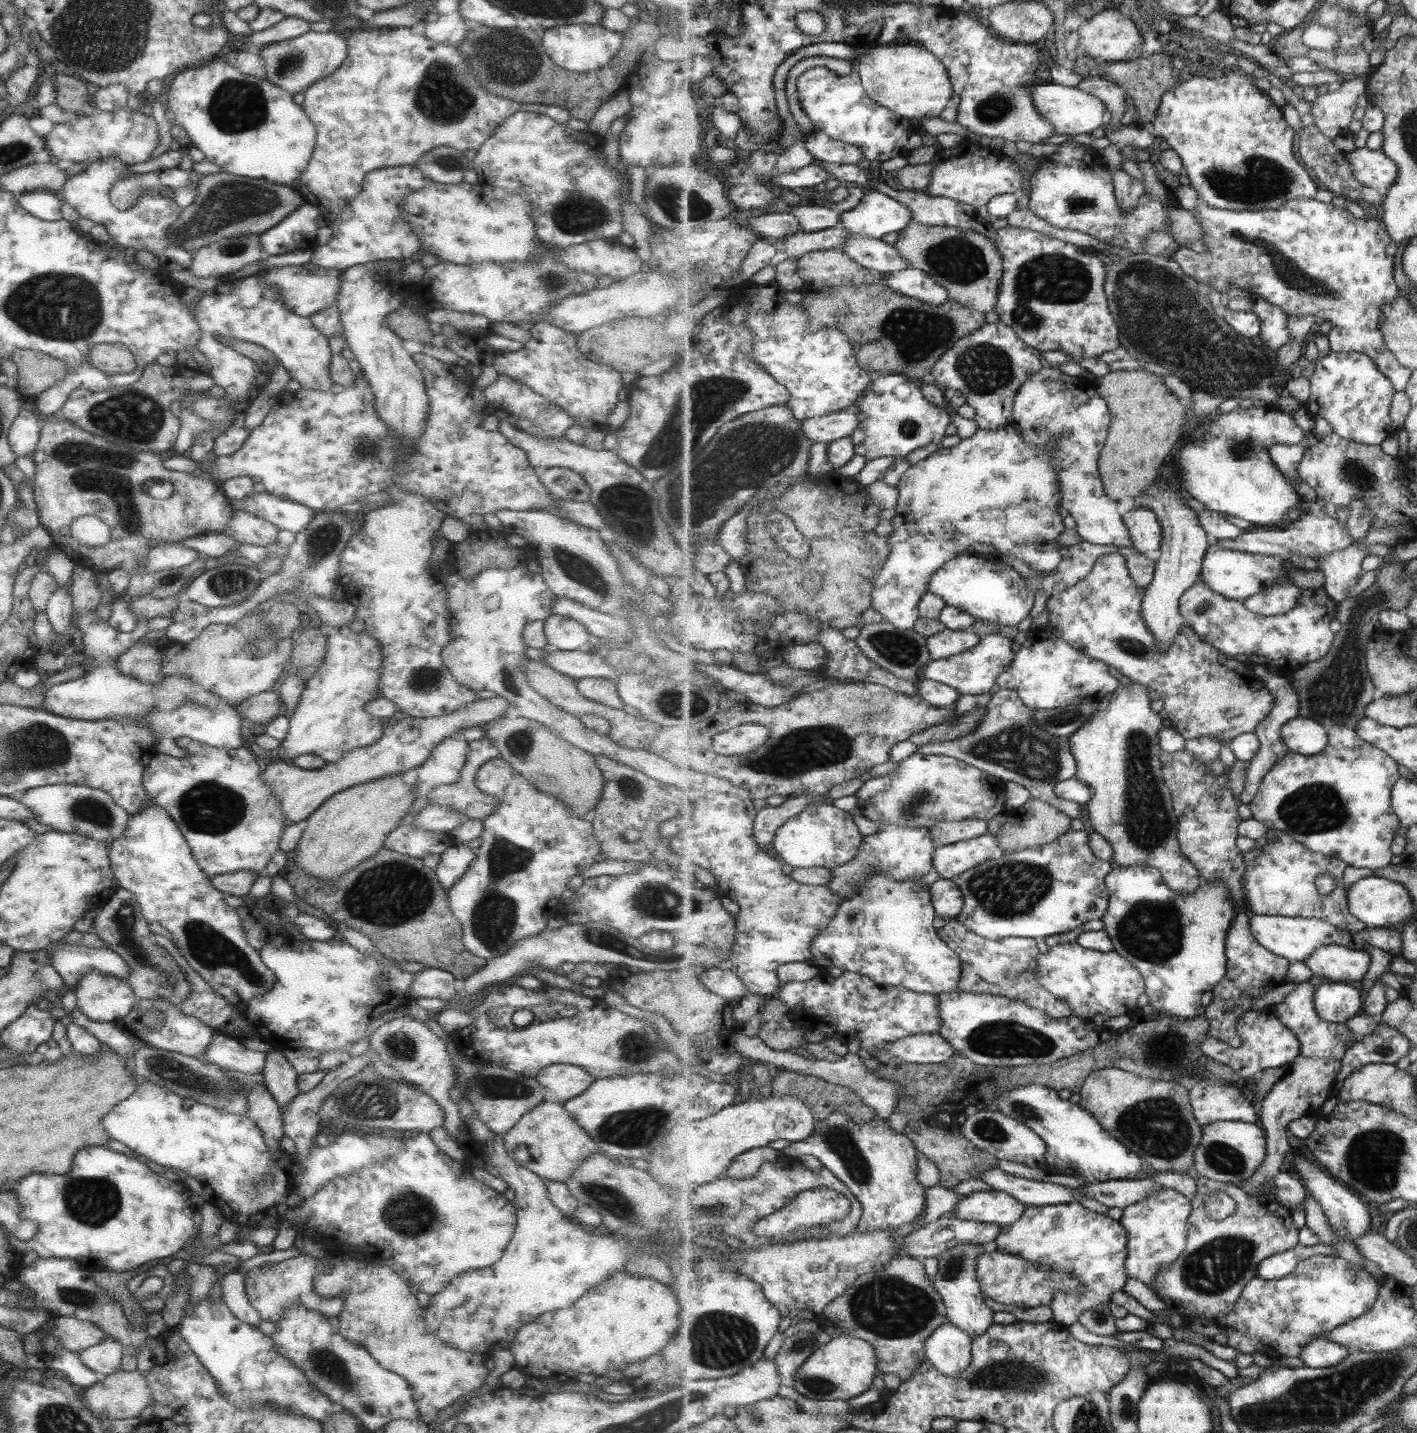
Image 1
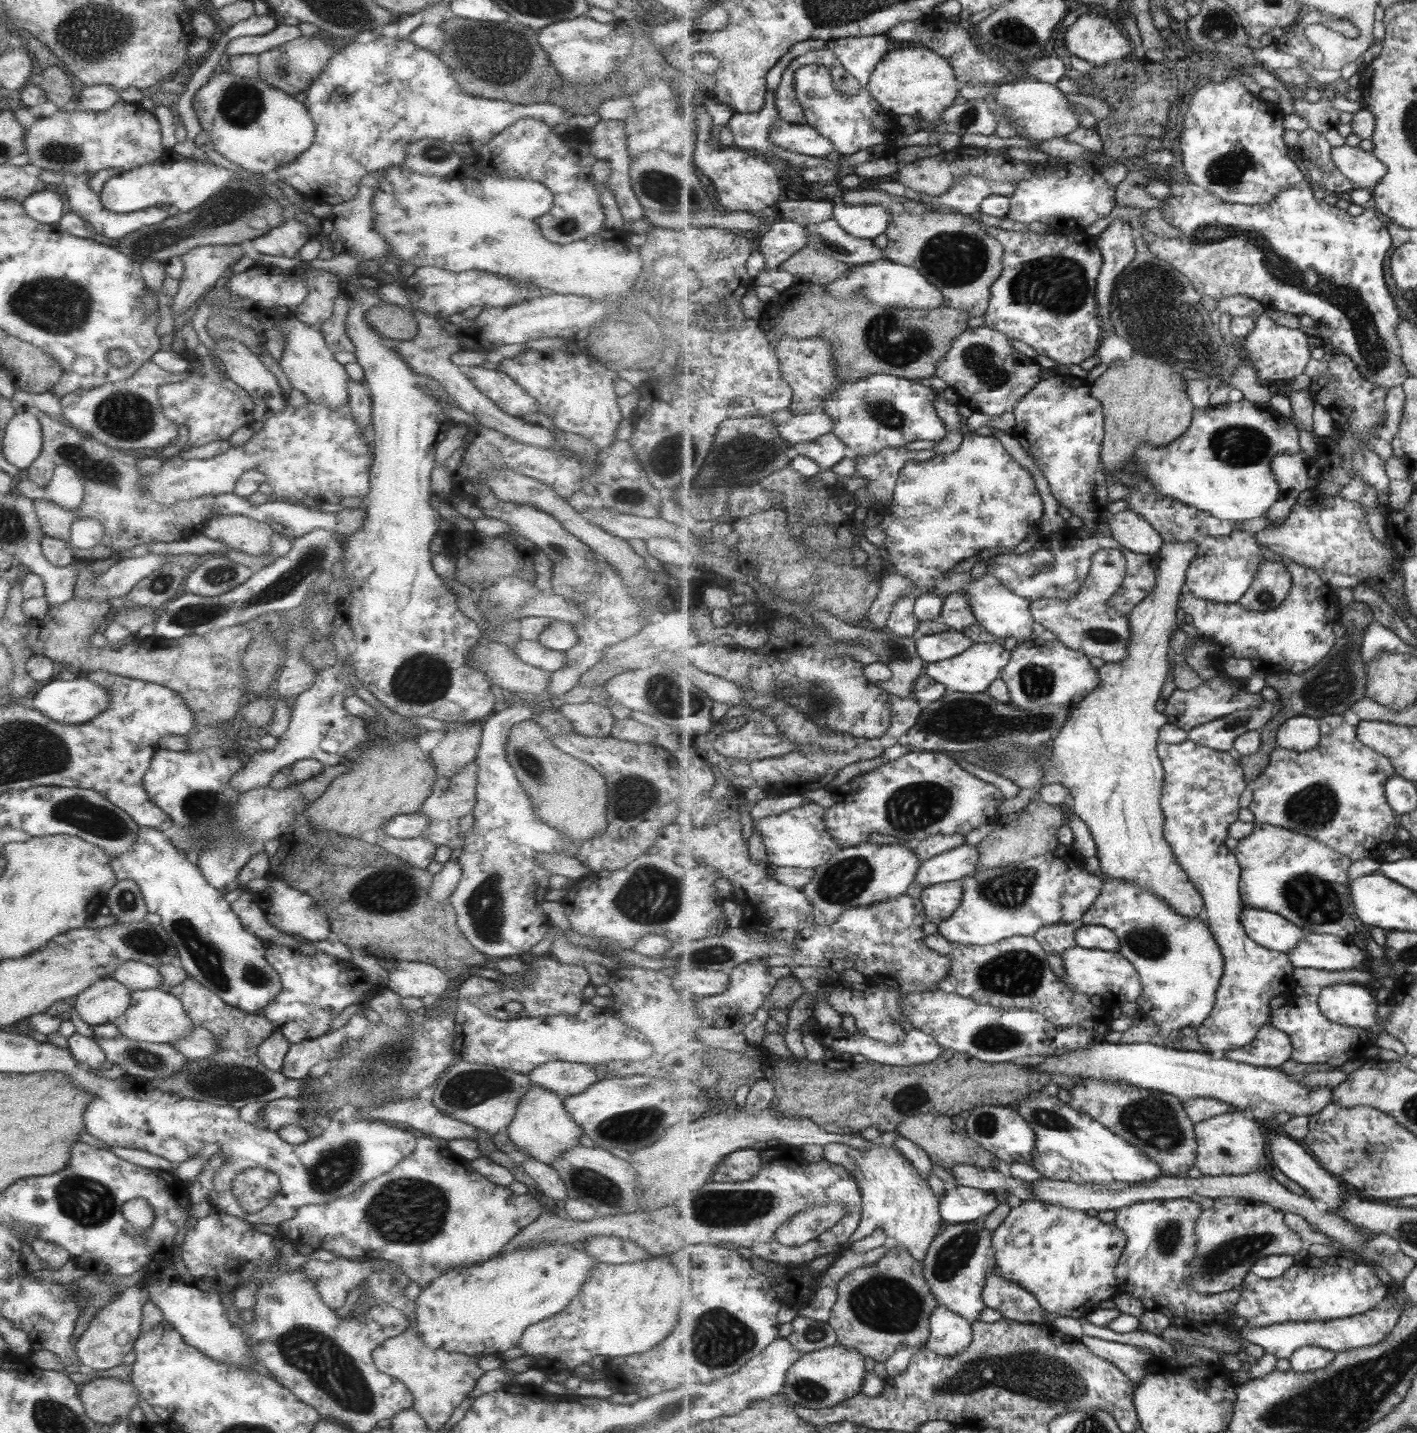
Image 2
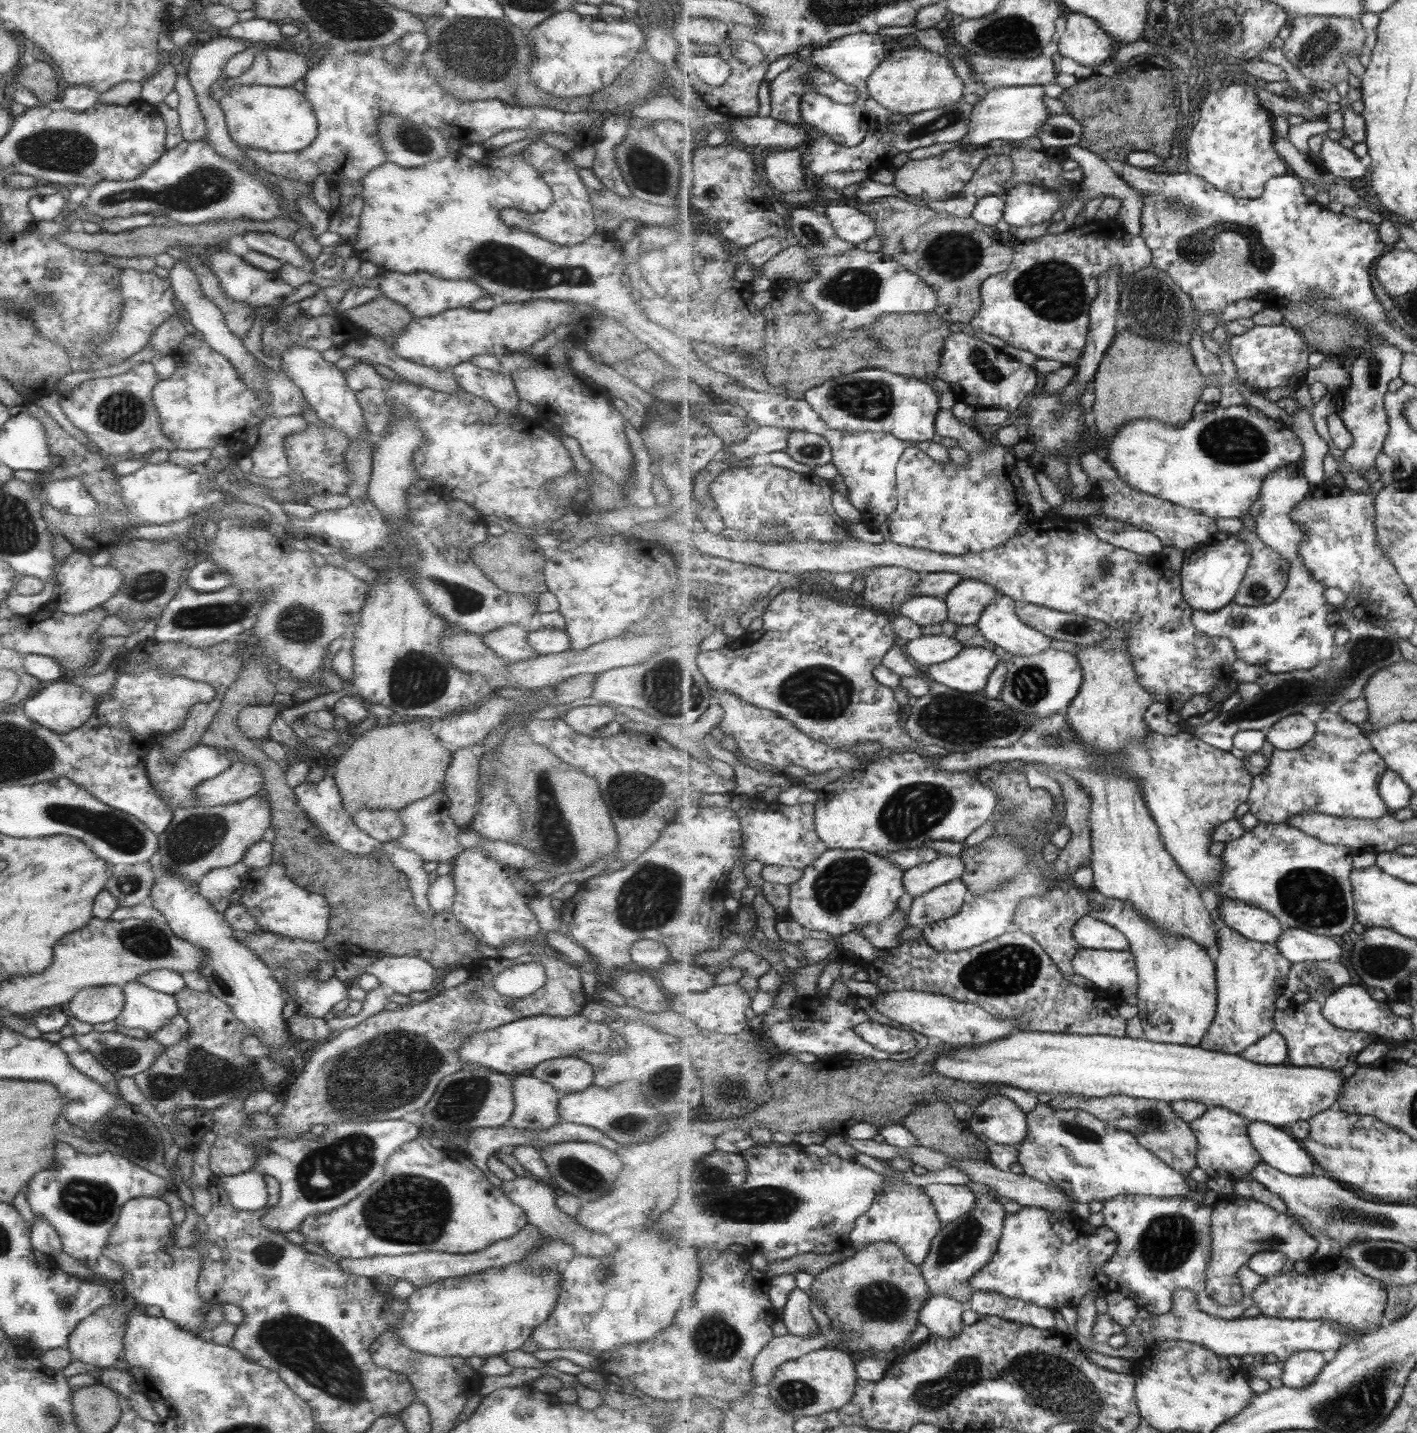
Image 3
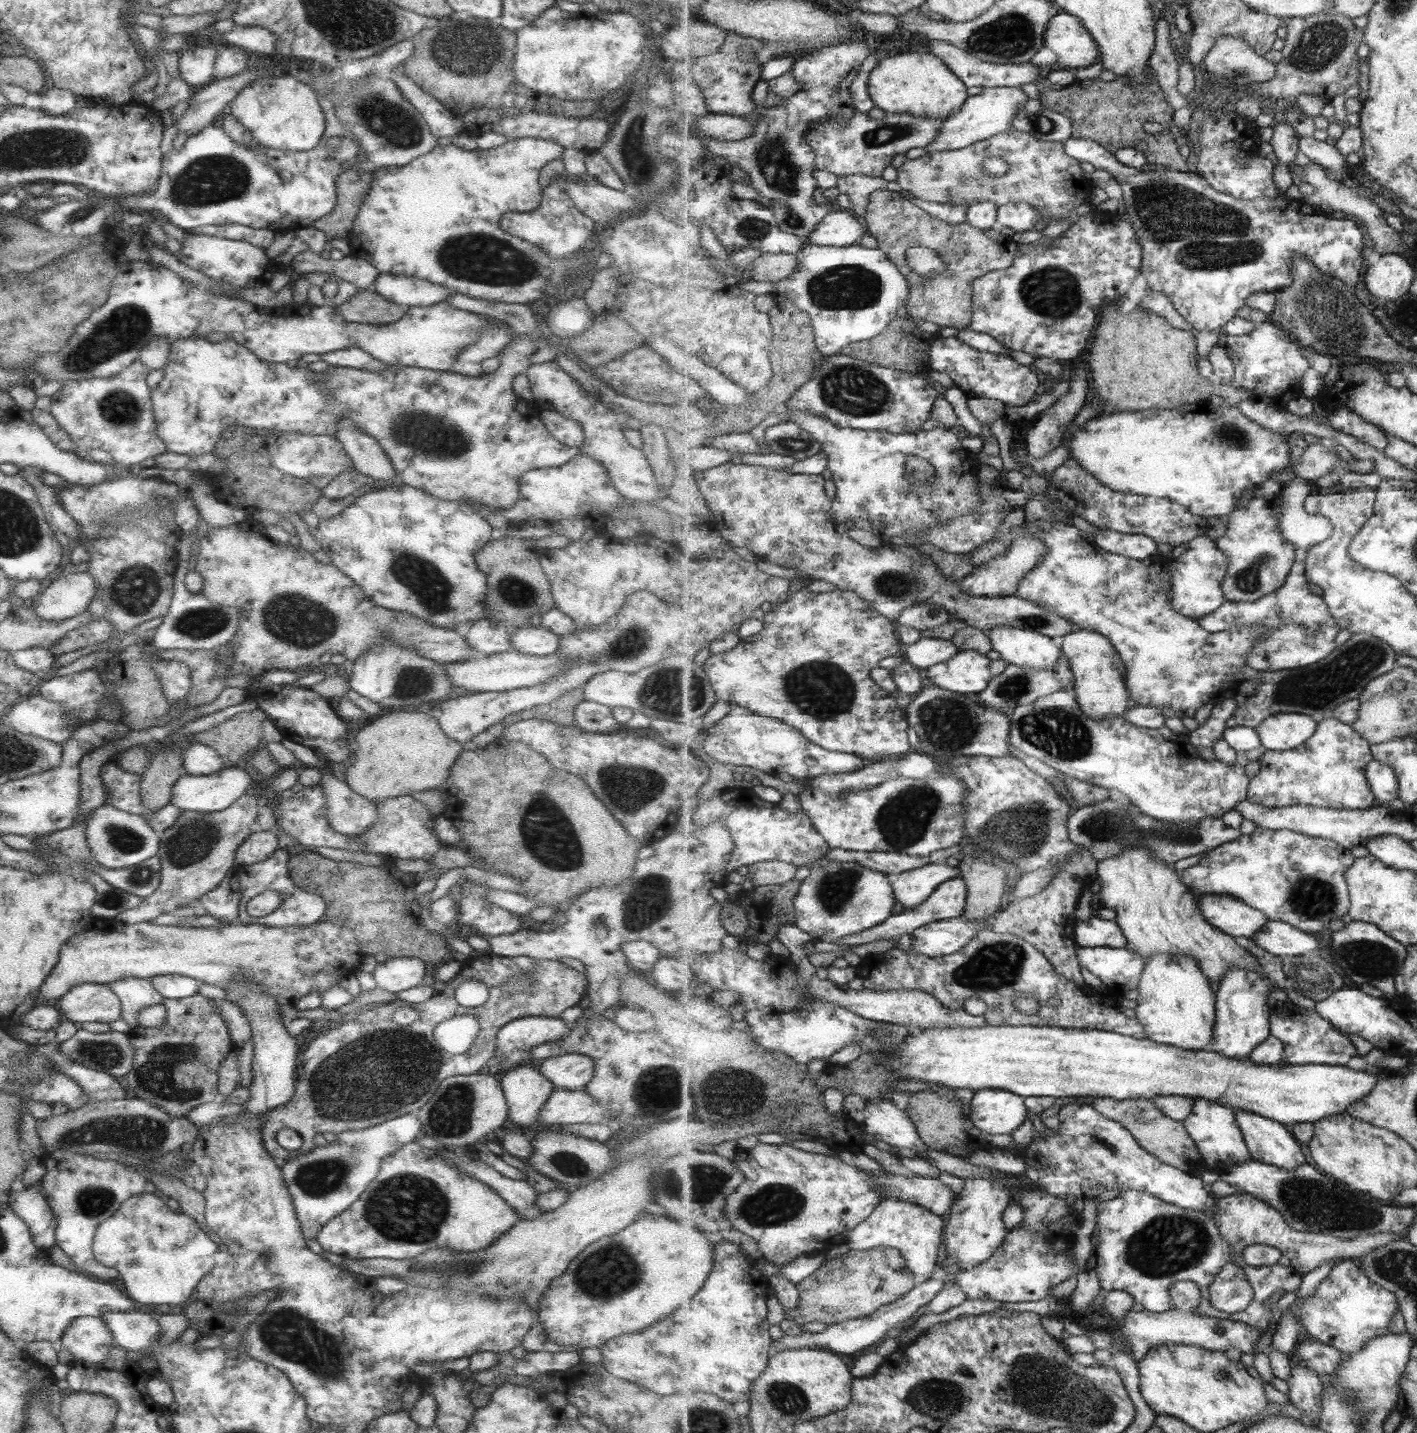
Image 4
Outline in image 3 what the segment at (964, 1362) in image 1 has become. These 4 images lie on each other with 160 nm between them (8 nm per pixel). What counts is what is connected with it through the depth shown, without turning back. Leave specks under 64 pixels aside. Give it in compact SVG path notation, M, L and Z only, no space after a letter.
M932 1295L923 1308L919 1321L929 1328L930 1336L941 1336L947 1340L957 1338L963 1330L964 1304L949 1296Z

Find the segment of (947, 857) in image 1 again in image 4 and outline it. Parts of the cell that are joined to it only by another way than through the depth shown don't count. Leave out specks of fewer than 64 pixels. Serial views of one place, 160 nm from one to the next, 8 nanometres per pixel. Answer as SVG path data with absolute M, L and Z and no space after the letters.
M945 863L929 864L922 868L900 873L894 877L894 895L898 898L904 910L914 910L922 905L944 882L960 876L957 866L947 866Z

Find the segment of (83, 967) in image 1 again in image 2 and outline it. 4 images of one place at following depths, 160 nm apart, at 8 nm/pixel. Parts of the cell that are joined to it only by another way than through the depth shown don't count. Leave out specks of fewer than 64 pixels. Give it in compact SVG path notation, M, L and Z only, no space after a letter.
M116 962L110 976L130 991L159 989L162 978L155 967L137 962Z

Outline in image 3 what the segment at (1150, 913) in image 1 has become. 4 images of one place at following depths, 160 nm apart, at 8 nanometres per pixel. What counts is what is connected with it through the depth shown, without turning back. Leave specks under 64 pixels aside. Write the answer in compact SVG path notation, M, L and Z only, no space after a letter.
M1097 889L1089 891L1088 898L1092 906L1089 915L1111 923L1121 930L1130 940L1130 951L1138 963L1139 988L1136 994L1138 1012L1144 1037L1153 1042L1167 1044L1199 1046L1209 1032L1218 1009L1217 966L1213 952L1203 949L1201 945L1183 938L1179 933L1167 933L1138 913L1133 902L1123 902L1122 899L1107 896Z

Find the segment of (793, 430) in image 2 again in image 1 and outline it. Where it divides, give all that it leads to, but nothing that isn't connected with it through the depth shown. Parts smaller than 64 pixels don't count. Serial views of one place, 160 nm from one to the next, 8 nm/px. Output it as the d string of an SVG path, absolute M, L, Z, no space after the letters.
M847 409L822 417L802 420L802 429L813 443L830 443L850 437L860 422L861 415L858 411Z

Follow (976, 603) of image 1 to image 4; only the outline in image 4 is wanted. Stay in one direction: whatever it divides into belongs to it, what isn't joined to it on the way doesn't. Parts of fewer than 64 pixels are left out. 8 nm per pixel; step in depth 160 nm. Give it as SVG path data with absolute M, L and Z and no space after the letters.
M993 626L988 630L992 645L1008 664L1031 668L1053 668L1062 657L1062 649L1050 636L1013 626Z

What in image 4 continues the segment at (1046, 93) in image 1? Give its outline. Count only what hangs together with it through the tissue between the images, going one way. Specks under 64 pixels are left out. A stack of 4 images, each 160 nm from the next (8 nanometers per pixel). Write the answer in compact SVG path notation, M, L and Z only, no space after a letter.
M995 87L983 89L978 95L968 96L966 104L959 112L945 119L945 124L933 142L926 146L927 151L961 150L976 142L987 140L1013 130L1014 118L1024 109L1029 96L1020 87Z

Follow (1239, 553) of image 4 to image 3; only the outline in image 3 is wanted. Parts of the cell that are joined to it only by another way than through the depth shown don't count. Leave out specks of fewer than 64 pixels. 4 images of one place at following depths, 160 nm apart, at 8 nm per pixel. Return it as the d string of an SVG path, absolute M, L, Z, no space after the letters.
M1243 527L1236 534L1239 538L1245 538L1246 542L1249 543L1252 557L1246 577L1242 582L1239 592L1235 595L1235 603L1239 603L1242 606L1267 606L1277 602L1288 585L1290 574L1289 560L1283 558L1283 555L1277 552L1271 545L1263 542L1256 529L1248 530Z

